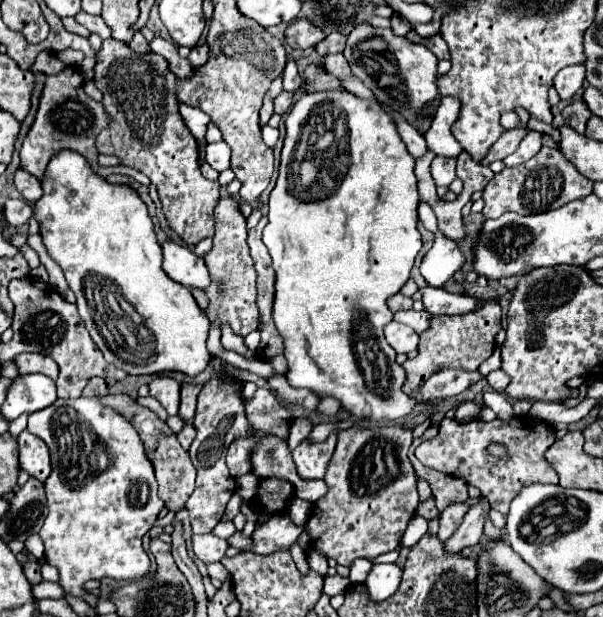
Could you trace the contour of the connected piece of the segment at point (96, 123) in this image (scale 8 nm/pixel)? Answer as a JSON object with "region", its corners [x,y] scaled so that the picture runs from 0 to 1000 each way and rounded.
{"region":[[[109,107],[103,117],[76,123],[56,201],[53,201],[50,214],[43,217],[43,224],[36,230],[36,240],[33,240],[33,269],[43,272],[60,288],[70,288],[80,259],[96,243],[116,240],[116,243],[126,243],[126,246],[139,250],[139,256],[149,263],[149,269],[156,272],[156,279],[166,282],[166,285],[172,285],[172,288],[182,285],[182,282],[212,282],[222,292],[229,292],[232,298],[245,301],[249,292],[242,288],[242,282],[235,282],[226,272],[216,272],[216,269],[179,269],[176,272],[176,269],[163,266],[163,243],[156,237],[156,224],[179,201],[182,201],[182,188],[176,185],[169,165],[159,165],[156,159],[149,159],[139,149],[139,130],[136,130],[133,113],[126,107]]]}

